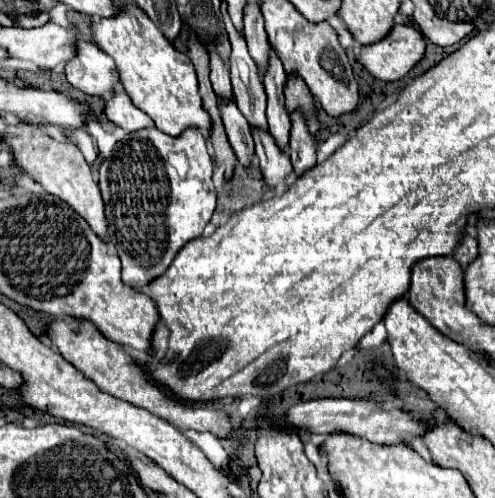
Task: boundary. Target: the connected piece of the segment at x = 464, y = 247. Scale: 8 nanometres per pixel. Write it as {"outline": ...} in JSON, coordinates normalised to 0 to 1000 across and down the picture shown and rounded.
{"outline":[[[939,472],[935,484],[927,488],[927,496],[919,500],[915,516],[919,516],[919,524],[927,524],[927,532],[931,532],[935,540],[943,540],[943,532],[947,532],[952,524],[964,520],[964,508],[968,508],[968,500],[964,500],[964,484],[960,484],[956,476]]]}

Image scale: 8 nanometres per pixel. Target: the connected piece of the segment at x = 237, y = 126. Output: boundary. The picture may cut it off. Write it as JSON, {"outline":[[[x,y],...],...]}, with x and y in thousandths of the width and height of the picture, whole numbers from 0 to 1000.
{"outline":[[[438,195],[438,207],[442,207],[446,243],[455,251],[455,267],[463,275],[463,287],[467,287],[483,327],[507,331],[515,303],[511,303],[511,275],[507,275],[507,255],[499,251],[499,239],[491,235],[491,227],[483,227],[471,199]]]}

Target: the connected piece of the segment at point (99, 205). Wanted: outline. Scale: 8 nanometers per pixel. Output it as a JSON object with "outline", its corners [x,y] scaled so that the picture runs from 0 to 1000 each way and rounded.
{"outline":[[[30,243],[38,271],[14,271],[10,283],[30,299],[30,331],[42,335],[55,351],[63,351],[79,371],[87,371],[87,380],[123,400],[127,408],[135,408],[152,428],[160,428],[180,456],[188,460],[188,468],[204,480],[216,476],[216,440],[212,440],[212,424],[208,424],[208,400],[200,388],[200,371],[188,363],[184,351],[184,335],[176,331],[176,323],[168,319],[160,295],[139,283],[115,283],[107,275],[99,275],[91,267],[91,259],[83,255],[67,255],[63,247],[38,247]]]}

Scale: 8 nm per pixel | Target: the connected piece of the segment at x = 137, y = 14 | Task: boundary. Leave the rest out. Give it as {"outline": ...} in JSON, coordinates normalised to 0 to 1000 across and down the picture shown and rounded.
{"outline":[[[248,6],[232,34],[188,42],[184,58],[192,86],[232,122],[244,171],[253,175],[269,211],[297,227],[321,263],[345,275],[362,275],[374,259],[394,255],[414,271],[414,279],[422,279],[430,243],[426,231],[410,219],[386,118],[362,106],[273,6]]]}

